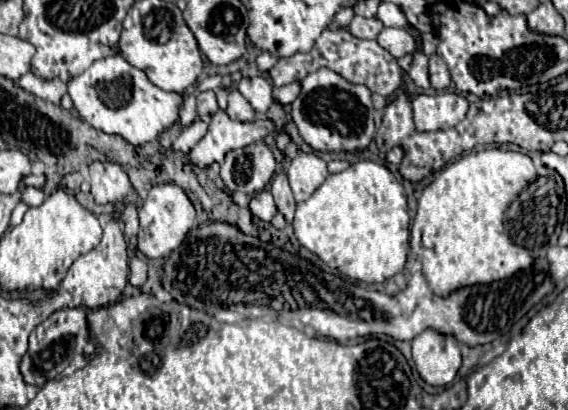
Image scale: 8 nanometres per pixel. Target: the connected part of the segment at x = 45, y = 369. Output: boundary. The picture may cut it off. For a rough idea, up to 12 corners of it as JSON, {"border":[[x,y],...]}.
{"border":[[83,308],[53,312],[21,360],[27,384],[61,376],[87,344]]}

